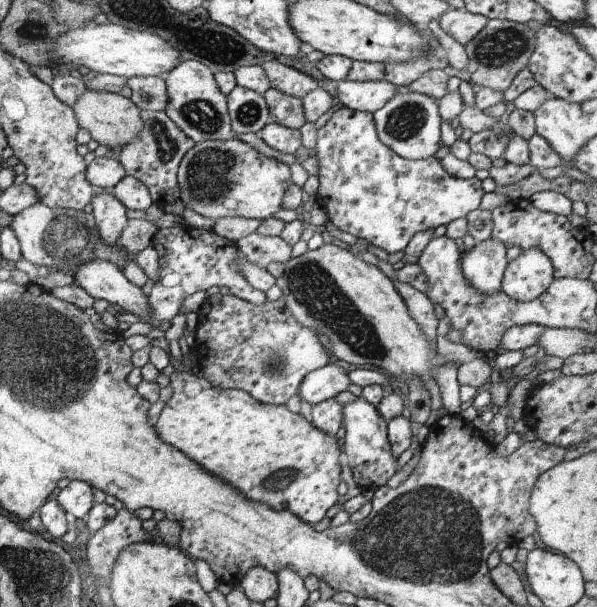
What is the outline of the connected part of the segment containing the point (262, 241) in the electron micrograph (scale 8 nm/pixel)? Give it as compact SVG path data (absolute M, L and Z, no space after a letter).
M251 233L236 242L238 250L250 263L267 267L274 262L285 264L290 261L292 246L280 236L263 237L259 233Z

